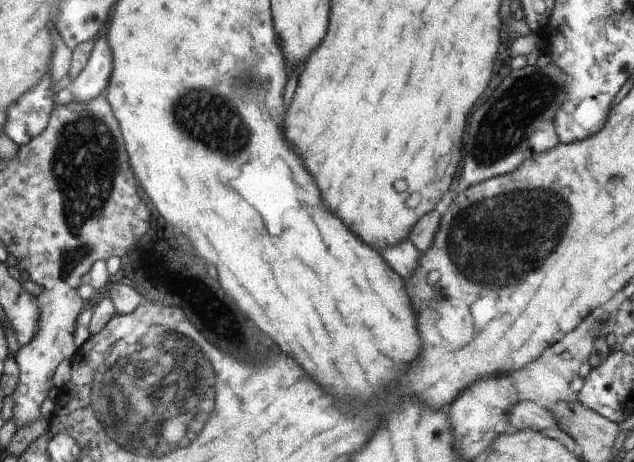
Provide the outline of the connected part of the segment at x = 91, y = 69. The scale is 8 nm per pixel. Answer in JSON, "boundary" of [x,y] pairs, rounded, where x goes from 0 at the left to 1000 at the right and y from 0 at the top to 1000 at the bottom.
{"boundary":[[[169,76],[153,80],[137,141],[110,177],[115,216],[121,223],[140,223],[144,214],[156,210],[162,197],[167,197],[178,152],[178,115],[175,115]]]}

